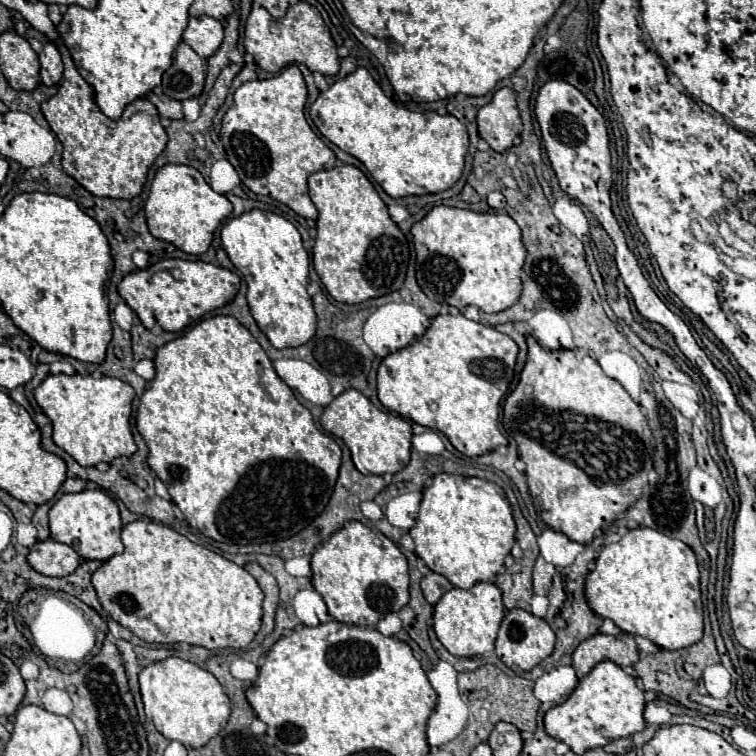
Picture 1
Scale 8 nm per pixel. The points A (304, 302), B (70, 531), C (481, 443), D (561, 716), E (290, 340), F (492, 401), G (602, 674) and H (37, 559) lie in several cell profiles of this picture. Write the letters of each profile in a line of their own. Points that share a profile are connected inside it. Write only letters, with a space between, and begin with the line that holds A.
A E
B
C F
D G
H

